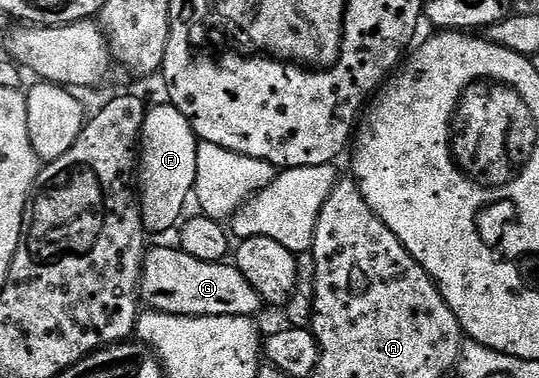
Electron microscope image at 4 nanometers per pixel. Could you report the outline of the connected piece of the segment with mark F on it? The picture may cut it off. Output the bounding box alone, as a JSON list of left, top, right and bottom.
[136,104,199,234]

